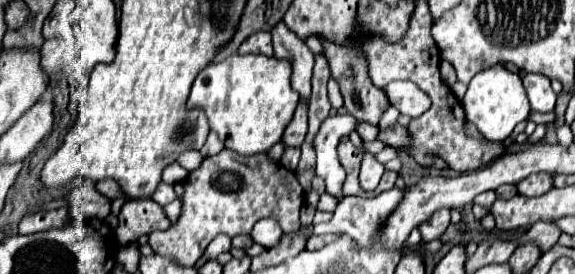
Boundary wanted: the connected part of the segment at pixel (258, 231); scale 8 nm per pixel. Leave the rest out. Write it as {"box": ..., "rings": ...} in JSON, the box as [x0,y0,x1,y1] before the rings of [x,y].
{"box":[249,219,283,249],"rings":[[[261,219],[259,223],[255,223],[249,237],[253,239],[253,243],[259,243],[265,249],[269,249],[271,245],[275,245],[279,241],[281,233],[283,231],[279,229],[279,223],[275,223],[275,219]]]}

